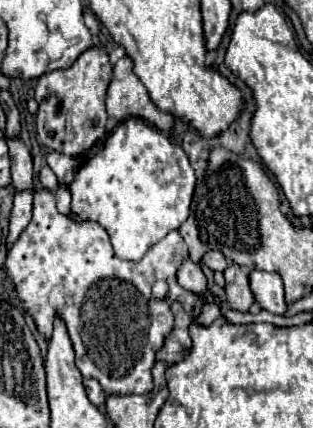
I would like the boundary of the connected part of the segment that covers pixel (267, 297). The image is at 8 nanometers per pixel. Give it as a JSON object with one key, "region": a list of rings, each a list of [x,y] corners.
{"region":[[[250,271],[250,287],[262,309],[276,315],[284,315],[288,311],[288,303],[284,299],[282,277],[278,273]]]}

